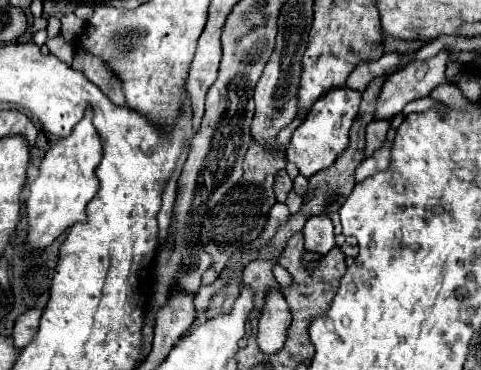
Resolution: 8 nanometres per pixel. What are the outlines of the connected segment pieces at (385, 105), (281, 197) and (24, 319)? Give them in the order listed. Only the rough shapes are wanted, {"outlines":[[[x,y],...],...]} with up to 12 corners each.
{"outlines":[[[441,51],[391,73],[373,119],[389,121],[427,97],[445,77]],[[285,171],[275,173],[275,197],[283,203],[293,181]],[[29,309],[13,327],[21,351],[37,333],[41,311]]]}

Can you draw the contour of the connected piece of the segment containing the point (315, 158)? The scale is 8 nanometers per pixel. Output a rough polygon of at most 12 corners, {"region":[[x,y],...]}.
{"region":[[331,89],[287,145],[311,177],[347,147],[361,93]]}

